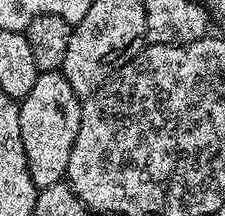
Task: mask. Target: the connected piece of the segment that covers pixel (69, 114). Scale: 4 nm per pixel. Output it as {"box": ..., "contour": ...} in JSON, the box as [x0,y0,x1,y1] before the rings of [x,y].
{"box":[18,70,81,189],"contour":[[[63,70],[42,71],[34,81],[34,89],[19,100],[18,129],[22,133],[22,149],[26,149],[26,165],[38,189],[61,182],[67,176],[70,149],[74,149],[74,137],[78,137],[81,102],[81,96],[70,89],[70,81],[66,81]]]}

